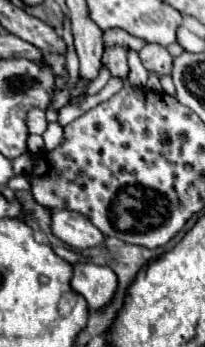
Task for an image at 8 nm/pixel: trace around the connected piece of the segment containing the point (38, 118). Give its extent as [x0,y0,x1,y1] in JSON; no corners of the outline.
[28,109,46,135]

